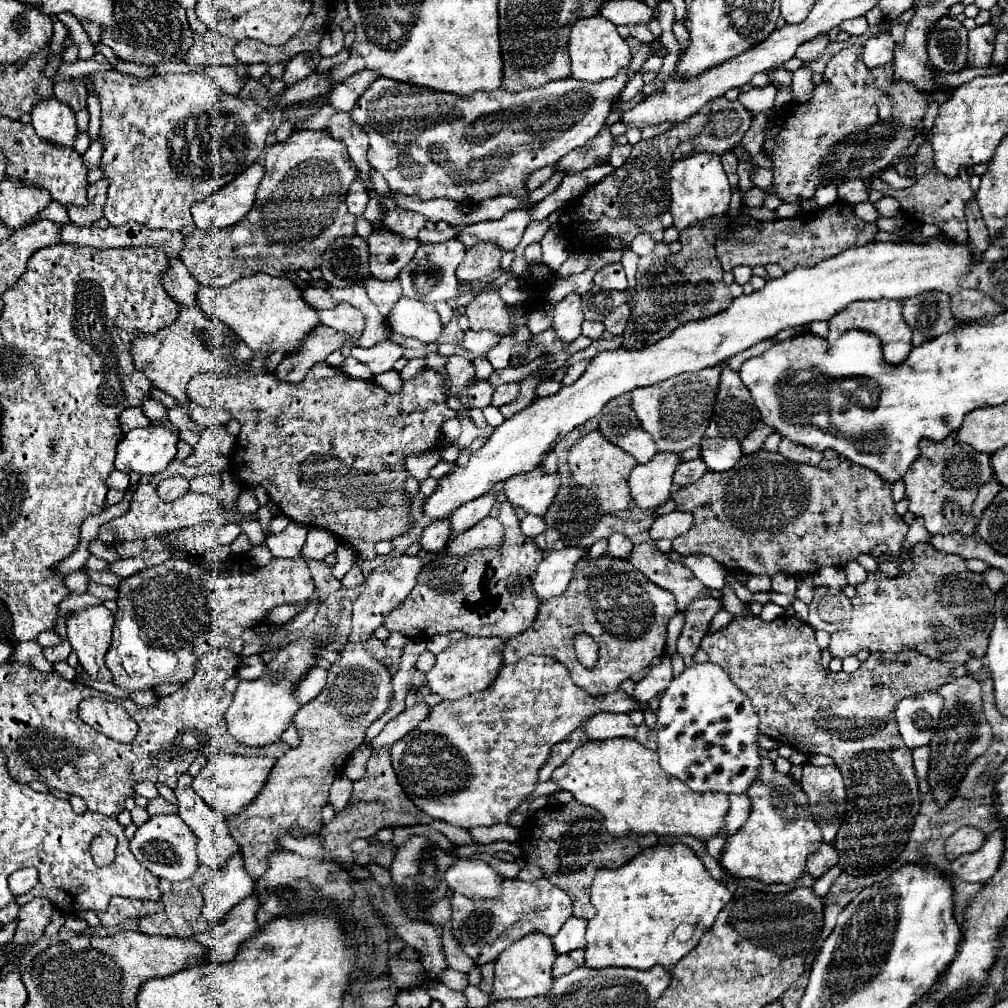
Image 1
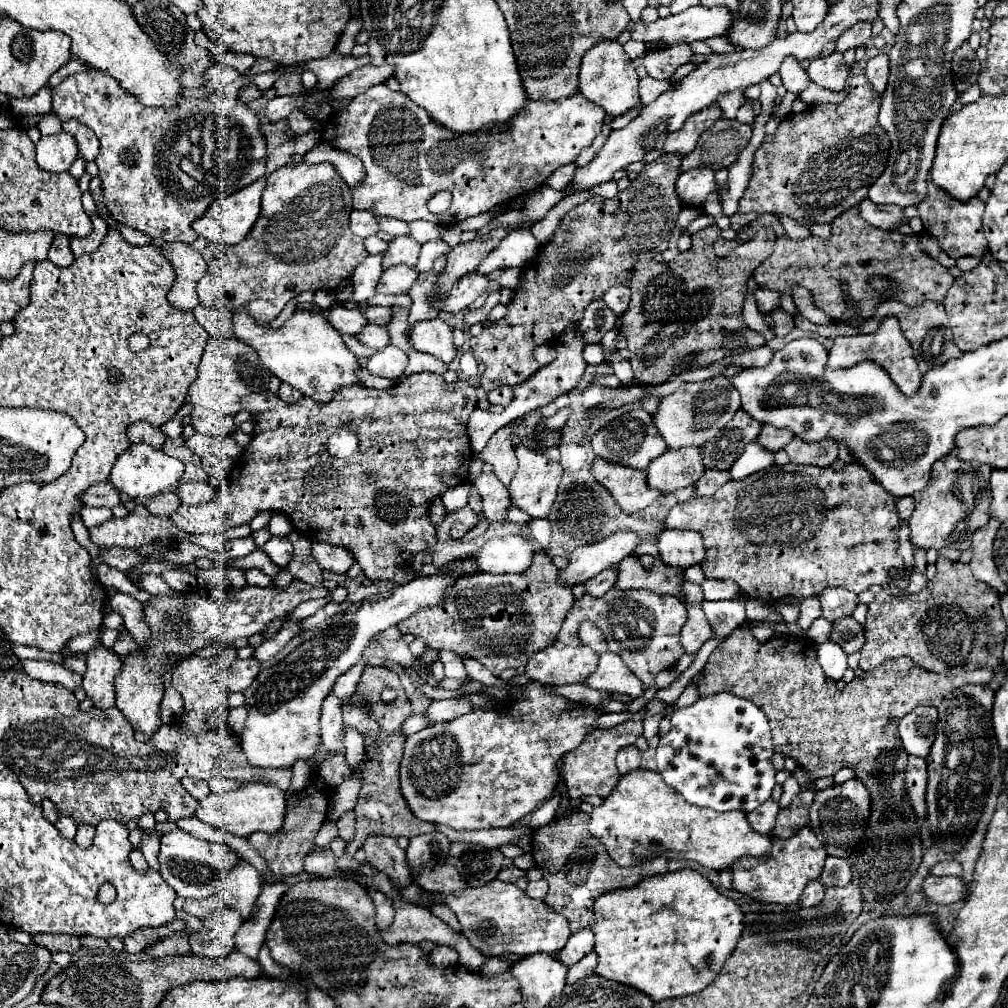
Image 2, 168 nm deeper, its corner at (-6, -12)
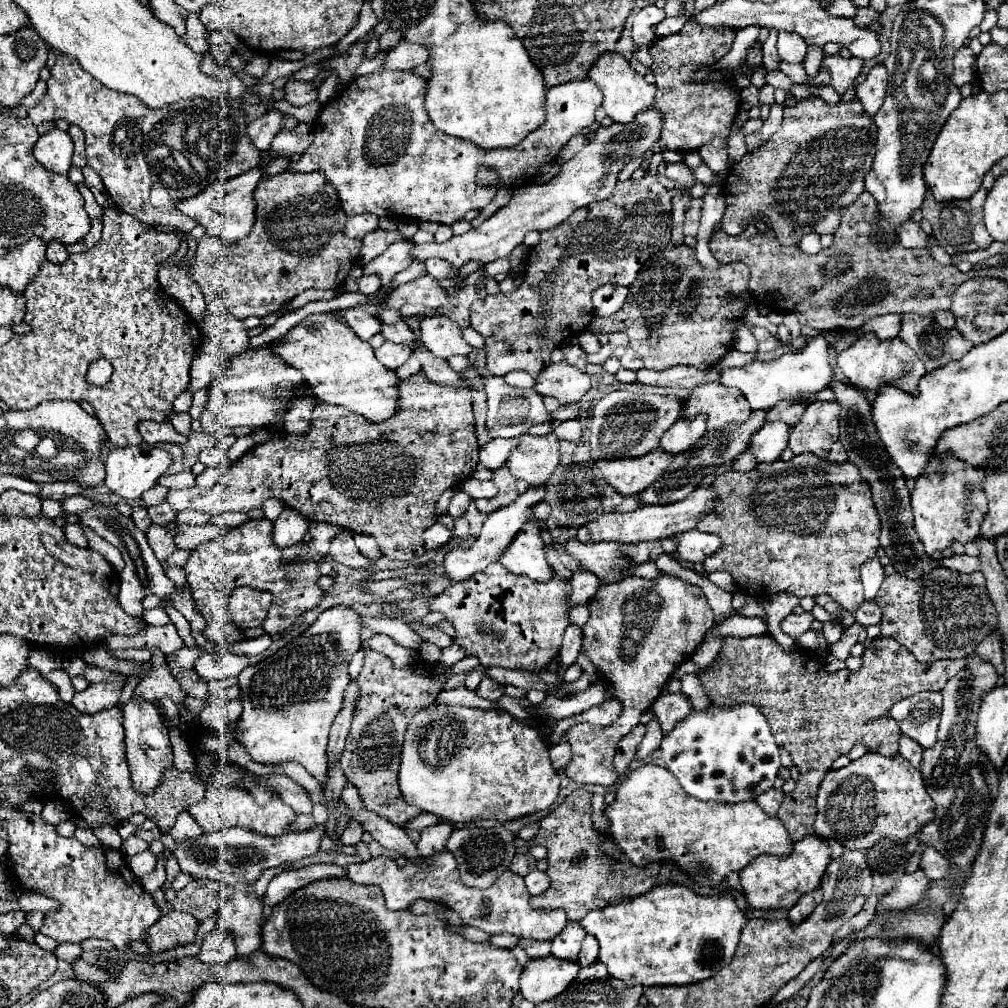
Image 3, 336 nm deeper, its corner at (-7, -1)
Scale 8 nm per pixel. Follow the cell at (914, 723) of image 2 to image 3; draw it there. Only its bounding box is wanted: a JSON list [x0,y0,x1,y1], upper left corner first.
[890,691,942,749]

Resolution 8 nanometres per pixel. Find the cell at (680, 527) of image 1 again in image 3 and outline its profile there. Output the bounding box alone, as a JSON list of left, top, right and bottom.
[672,529,722,563]

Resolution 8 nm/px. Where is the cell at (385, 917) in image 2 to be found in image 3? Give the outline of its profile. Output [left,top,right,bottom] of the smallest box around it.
[348,851,568,941]

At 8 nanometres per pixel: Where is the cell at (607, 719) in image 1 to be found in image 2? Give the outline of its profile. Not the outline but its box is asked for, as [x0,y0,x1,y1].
[619,746,641,774]

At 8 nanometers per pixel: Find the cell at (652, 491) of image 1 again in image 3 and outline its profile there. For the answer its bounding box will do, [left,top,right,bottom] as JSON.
[660,415,706,455]

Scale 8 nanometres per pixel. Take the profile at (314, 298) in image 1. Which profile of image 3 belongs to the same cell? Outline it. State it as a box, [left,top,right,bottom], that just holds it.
[342,307,380,341]

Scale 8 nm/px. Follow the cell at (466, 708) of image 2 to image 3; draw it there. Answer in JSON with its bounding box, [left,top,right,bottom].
[476,677,504,701]

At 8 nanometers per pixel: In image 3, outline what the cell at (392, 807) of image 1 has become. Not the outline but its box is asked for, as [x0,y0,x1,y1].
[340,651,442,827]

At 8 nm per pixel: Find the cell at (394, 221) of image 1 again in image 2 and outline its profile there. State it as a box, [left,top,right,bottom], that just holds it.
[383,236,421,270]

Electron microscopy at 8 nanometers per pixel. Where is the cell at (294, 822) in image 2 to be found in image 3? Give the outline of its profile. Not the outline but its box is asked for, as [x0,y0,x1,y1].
[290,813,316,831]

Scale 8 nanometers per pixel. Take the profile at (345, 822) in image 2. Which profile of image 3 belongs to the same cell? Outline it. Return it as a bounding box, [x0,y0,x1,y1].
[340,819,364,845]

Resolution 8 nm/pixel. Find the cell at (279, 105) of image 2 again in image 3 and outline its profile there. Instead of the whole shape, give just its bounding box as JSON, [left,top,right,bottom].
[248,109,282,151]

